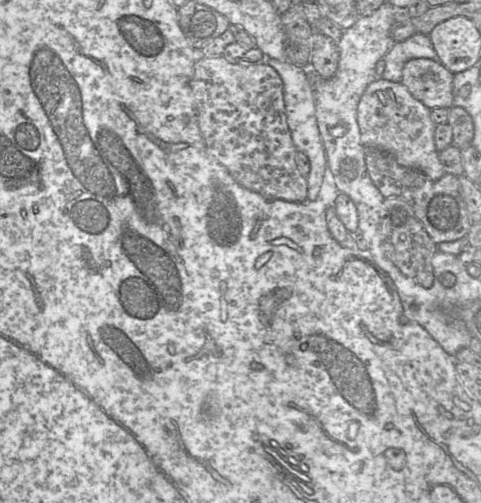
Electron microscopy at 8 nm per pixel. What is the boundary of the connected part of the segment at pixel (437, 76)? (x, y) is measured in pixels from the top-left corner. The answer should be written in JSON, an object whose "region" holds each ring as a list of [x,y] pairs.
{"region":[[[411,59],[403,67],[401,83],[430,110],[453,105],[454,74],[440,62]]]}

